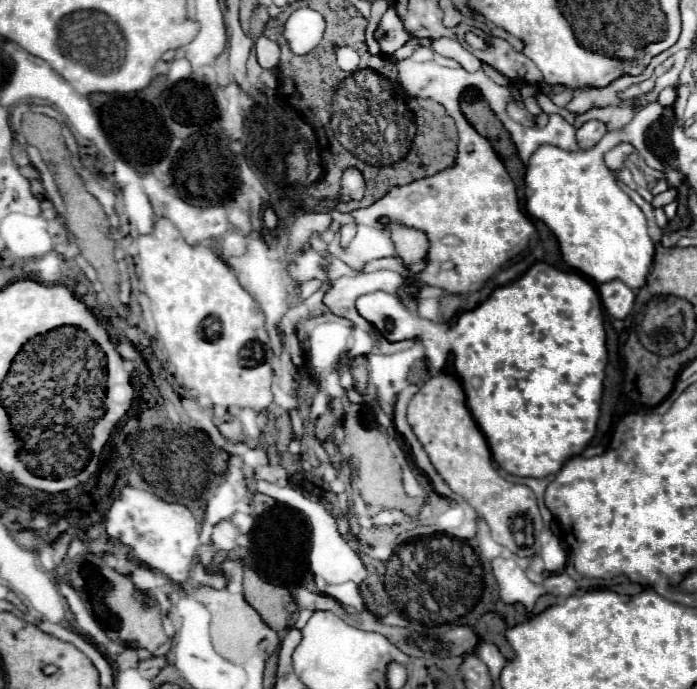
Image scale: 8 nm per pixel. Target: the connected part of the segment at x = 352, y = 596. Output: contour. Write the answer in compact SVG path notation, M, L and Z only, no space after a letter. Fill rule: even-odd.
M317 577L317 589L319 589L319 593L333 597L341 605L355 607L357 611L365 609L365 603L363 603L363 597L361 597L361 591L359 591L357 583L347 581L347 583L341 583L341 585L329 585L329 583L325 583L323 579Z

